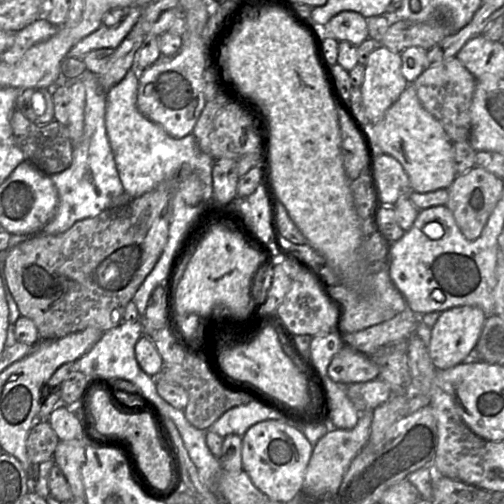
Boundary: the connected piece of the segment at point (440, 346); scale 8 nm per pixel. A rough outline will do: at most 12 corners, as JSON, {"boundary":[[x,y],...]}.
{"boundary":[[474,306],[441,312],[429,357],[445,370],[470,358],[486,318]]}

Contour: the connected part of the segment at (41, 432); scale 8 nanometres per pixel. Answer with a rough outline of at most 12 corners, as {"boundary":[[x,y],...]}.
{"boundary":[[47,419],[27,438],[32,465],[53,458],[59,438]]}

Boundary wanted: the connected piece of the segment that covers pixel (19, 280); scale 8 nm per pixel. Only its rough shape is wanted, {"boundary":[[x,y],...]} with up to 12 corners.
{"boundary":[[173,181],[5,259],[41,340],[123,322]]}

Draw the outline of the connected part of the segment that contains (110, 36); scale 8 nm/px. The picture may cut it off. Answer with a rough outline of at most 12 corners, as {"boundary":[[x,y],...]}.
{"boundary":[[143,8],[125,9],[117,26],[101,25],[73,46],[67,57],[115,50],[137,23]]}

